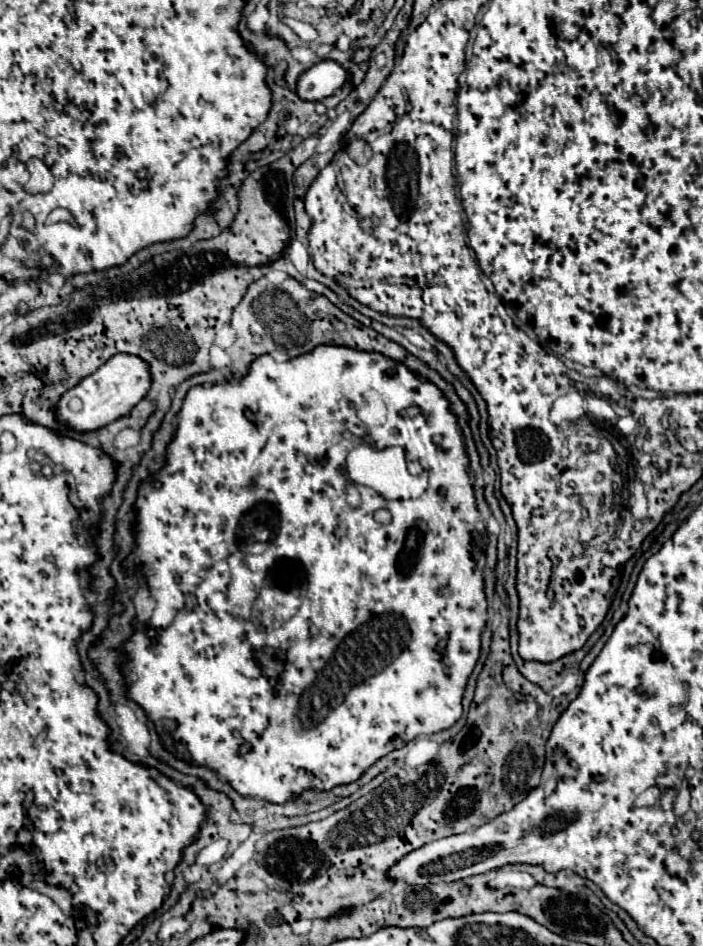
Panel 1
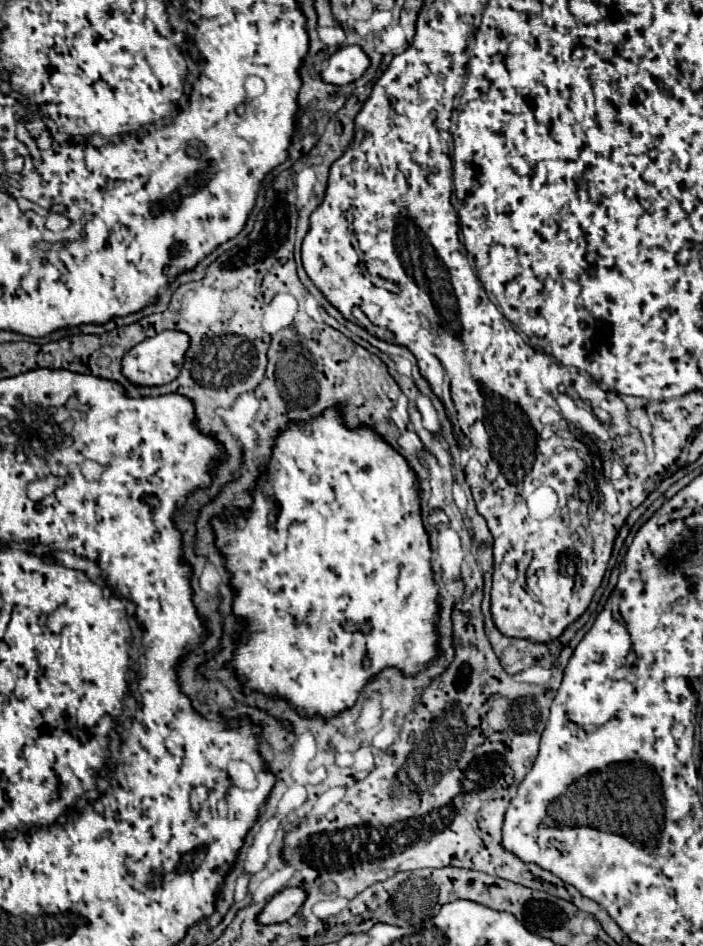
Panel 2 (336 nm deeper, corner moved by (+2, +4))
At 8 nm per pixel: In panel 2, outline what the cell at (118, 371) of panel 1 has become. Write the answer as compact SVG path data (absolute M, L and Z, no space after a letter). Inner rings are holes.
M161 332L153 338L145 338L137 346L133 346L123 356L123 376L135 384L135 386L163 386L177 378L181 370L181 360L185 354L185 348L189 348L189 336L183 332Z

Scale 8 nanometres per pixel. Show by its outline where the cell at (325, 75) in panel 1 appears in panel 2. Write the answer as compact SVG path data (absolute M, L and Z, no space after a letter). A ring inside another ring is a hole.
M341 46L323 68L321 80L325 80L327 84L345 86L359 80L367 68L369 58L359 46Z

